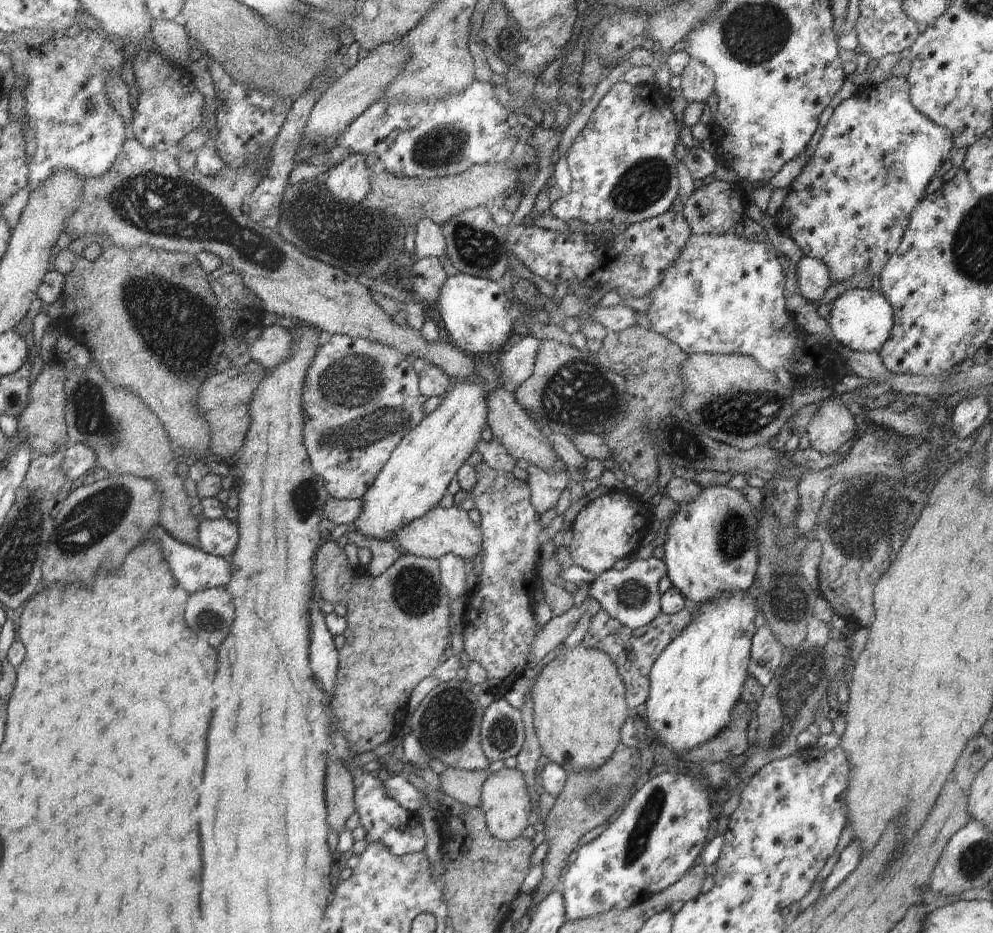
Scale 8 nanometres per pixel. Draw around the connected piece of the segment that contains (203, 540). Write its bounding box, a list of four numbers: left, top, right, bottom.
[199,518,238,560]

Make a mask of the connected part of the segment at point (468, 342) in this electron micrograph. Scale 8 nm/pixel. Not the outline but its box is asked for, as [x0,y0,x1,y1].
[434,272,513,357]

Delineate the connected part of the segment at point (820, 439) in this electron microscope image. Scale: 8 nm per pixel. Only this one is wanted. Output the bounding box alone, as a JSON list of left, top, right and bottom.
[807,401,857,455]

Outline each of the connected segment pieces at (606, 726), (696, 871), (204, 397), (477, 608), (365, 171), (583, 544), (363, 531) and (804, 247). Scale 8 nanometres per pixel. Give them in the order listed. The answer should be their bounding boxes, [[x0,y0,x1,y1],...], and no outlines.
[[533,645,628,773],[642,863,707,910],[197,361,268,458],[462,461,544,695],[324,153,372,204],[568,488,648,576],[353,361,504,541],[775,77,955,285]]

